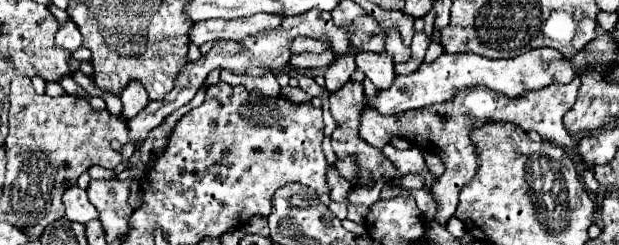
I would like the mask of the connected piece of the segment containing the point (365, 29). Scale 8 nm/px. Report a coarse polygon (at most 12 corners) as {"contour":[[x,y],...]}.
{"contour":[[369,16],[353,22],[355,50],[383,52],[385,36]]}

